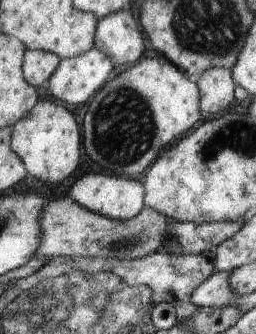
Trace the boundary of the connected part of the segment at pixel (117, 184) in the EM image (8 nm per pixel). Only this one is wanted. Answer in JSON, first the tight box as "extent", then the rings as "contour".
{"extent":[69,171,146,221],"contour":[[[99,171],[99,173],[89,173],[79,177],[73,183],[69,195],[73,197],[73,201],[93,212],[125,221],[137,216],[145,207],[146,188],[139,179]]]}

